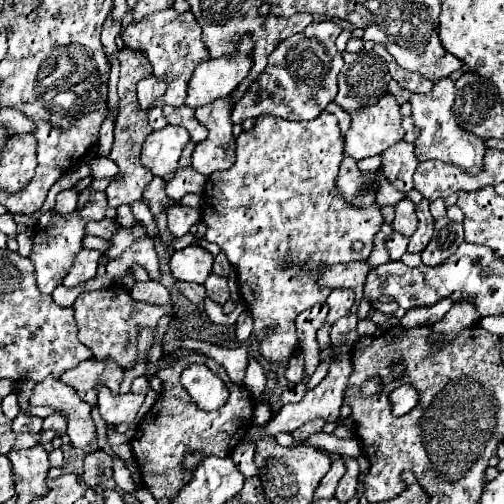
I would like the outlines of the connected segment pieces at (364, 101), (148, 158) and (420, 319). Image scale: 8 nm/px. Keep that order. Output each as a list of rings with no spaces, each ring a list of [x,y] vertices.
[[[362,50],[358,54],[342,52],[344,68],[338,76],[338,96],[336,104],[346,112],[356,112],[358,108],[374,104],[386,94],[388,82],[392,80],[386,62],[374,52]]]
[[[168,124],[162,130],[154,130],[142,146],[140,162],[154,174],[166,176],[178,168],[180,154],[190,142],[188,132],[182,126]]]
[[[440,300],[434,306],[420,306],[420,308],[412,308],[406,312],[406,316],[400,320],[400,324],[404,328],[418,328],[418,326],[432,326],[438,320],[442,320],[442,316],[452,308],[454,302],[450,300]]]

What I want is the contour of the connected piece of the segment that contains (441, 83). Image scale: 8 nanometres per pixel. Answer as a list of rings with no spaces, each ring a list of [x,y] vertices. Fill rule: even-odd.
[[[440,78],[434,82],[434,92],[430,94],[412,94],[412,118],[414,124],[420,128],[420,136],[414,140],[414,154],[422,160],[444,160],[460,166],[466,172],[482,172],[484,168],[484,154],[486,146],[484,140],[478,140],[478,136],[464,132],[452,114],[456,88],[450,78]]]

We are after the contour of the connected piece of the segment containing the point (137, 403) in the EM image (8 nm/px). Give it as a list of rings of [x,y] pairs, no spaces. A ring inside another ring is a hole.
[[[100,386],[96,388],[98,394],[98,410],[106,424],[118,426],[118,424],[130,424],[134,422],[140,406],[144,404],[144,396],[138,394],[112,394],[108,388]]]

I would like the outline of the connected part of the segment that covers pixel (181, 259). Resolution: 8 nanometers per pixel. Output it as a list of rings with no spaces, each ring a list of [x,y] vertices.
[[[192,244],[172,254],[170,272],[176,280],[204,284],[212,272],[212,264],[214,264],[214,256],[202,246]]]

